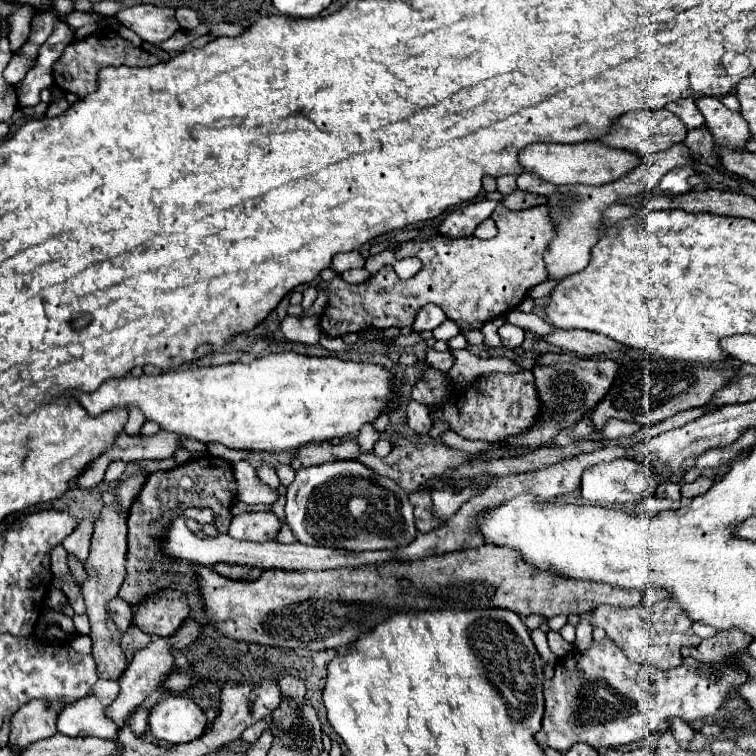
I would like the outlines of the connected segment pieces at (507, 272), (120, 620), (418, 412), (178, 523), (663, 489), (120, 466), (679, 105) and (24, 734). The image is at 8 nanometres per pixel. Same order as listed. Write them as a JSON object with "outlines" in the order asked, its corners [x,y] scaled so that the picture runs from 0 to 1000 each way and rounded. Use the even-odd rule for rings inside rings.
{"outlines":[[[[660,270],[649,286],[657,296],[657,312],[649,317],[634,317],[628,312],[594,315],[573,312],[560,320],[536,320],[525,328],[522,341],[554,341],[560,354],[541,370],[525,368],[520,352],[507,352],[480,376],[459,376],[451,365],[443,365],[435,376],[425,373],[422,381],[435,386],[433,405],[425,415],[422,434],[438,447],[448,447],[462,439],[478,442],[483,434],[533,434],[544,431],[557,405],[573,399],[591,421],[618,434],[626,426],[647,426],[652,418],[665,418],[684,407],[700,381],[724,370],[718,333],[731,317],[731,294],[726,275],[708,272],[700,278],[671,278]]],[[[149,791],[149,794],[144,796],[144,807],[147,807],[149,823],[155,825],[155,833],[157,833],[157,836],[165,836],[165,833],[173,828],[173,820],[176,820],[173,804],[171,804],[160,791]]],[[[541,532],[538,537],[538,561],[544,569],[549,569],[552,574],[567,574],[567,569],[573,566],[573,556],[567,553],[567,542],[552,532]]],[[[234,683],[229,688],[229,696],[218,704],[218,717],[216,717],[216,730],[221,735],[229,735],[234,741],[247,741],[247,743],[258,743],[266,749],[284,749],[290,743],[300,743],[300,746],[327,746],[327,749],[343,749],[348,754],[356,751],[369,751],[369,754],[440,754],[440,751],[472,751],[472,749],[483,749],[483,746],[504,746],[504,743],[515,743],[515,741],[525,741],[525,735],[520,735],[520,730],[525,728],[515,728],[515,730],[456,730],[456,728],[446,728],[446,725],[425,725],[425,722],[406,722],[398,717],[390,720],[372,720],[372,717],[313,717],[311,712],[300,709],[300,706],[290,706],[284,712],[261,712],[247,696],[245,696],[247,683]]],[[[874,638],[866,648],[869,659],[885,659],[885,661],[898,661],[898,640],[896,638]]],[[[149,611],[149,614],[144,614],[144,619],[142,619],[142,624],[139,624],[139,640],[147,640],[147,638],[155,638],[157,632],[160,632],[160,627],[165,624],[165,611]]],[[[896,132],[880,140],[882,146],[888,146],[890,151],[896,151],[909,169],[927,169],[933,167],[933,156],[927,151],[927,146],[922,143],[922,138],[917,132]]],[[[41,926],[38,931],[28,934],[20,947],[15,950],[15,974],[12,984],[36,989],[38,984],[65,976],[75,968],[75,942],[65,942],[54,926]]]]}

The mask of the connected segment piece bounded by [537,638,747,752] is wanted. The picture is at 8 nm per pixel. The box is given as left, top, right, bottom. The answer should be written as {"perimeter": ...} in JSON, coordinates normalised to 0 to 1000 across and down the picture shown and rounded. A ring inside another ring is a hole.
{"perimeter":[[[799,844],[795,849],[784,849],[774,865],[753,865],[742,870],[734,884],[734,894],[729,899],[721,899],[718,905],[721,950],[718,963],[710,971],[710,981],[716,981],[716,987],[726,987],[739,995],[750,995],[763,981],[774,981],[787,992],[798,987],[835,984],[840,979],[851,979],[853,968],[882,966],[885,947],[898,947],[901,952],[914,955],[948,944],[951,937],[962,931],[962,918],[988,899],[985,894],[988,892],[983,886],[978,889],[972,881],[962,884],[962,876],[959,884],[954,878],[954,884],[948,884],[946,892],[935,892],[933,886],[922,884],[919,876],[901,878],[888,886],[872,886],[861,878],[832,876],[832,870],[811,847]]]}

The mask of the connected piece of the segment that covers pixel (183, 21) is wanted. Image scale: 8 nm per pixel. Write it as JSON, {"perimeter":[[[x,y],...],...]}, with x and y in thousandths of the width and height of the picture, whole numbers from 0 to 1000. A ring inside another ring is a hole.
{"perimeter":[[[247,8],[234,11],[234,26],[237,26],[239,37],[245,37],[245,40],[255,40],[258,34],[263,34],[263,24],[261,24],[258,13],[247,11]]]}

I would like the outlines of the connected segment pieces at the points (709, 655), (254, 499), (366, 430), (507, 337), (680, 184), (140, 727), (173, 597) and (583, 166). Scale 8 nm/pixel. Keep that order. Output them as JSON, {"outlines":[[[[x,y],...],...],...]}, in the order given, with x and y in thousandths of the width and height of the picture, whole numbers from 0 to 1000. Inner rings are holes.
{"outlines":[[[[975,831],[966,833],[948,833],[948,839],[943,844],[930,847],[925,854],[919,857],[901,857],[903,870],[918,870],[927,878],[948,878],[959,870],[964,870],[967,865],[983,862],[988,860],[988,854],[993,852],[993,841],[983,839]]],[[[324,608],[308,615],[313,639],[313,661],[324,667],[361,667],[366,651],[343,635],[337,619]]],[[[491,561],[480,563],[480,569],[478,569],[475,577],[472,577],[472,587],[475,587],[478,598],[491,598],[491,595],[493,595],[493,587],[496,587],[499,582],[501,582],[501,574],[493,569]]],[[[665,429],[660,434],[660,447],[663,447],[668,460],[679,463],[679,460],[689,458],[689,452],[692,452],[692,437],[687,431],[679,431],[679,429]]],[[[890,222],[885,225],[874,241],[872,241],[872,251],[880,254],[880,257],[890,257],[890,259],[898,259],[898,257],[906,257],[914,251],[914,243],[909,241],[911,233],[922,230],[919,222]]],[[[184,937],[179,944],[176,944],[176,950],[173,950],[173,966],[179,968],[179,974],[189,974],[189,968],[192,968],[192,963],[194,963],[194,947],[197,947],[197,939],[192,939],[192,937]]],[[[216,780],[184,799],[179,820],[189,820],[187,833],[200,841],[226,841],[250,815],[250,794],[237,780]]],[[[792,185],[784,188],[766,188],[766,190],[702,190],[689,198],[689,220],[694,228],[710,230],[721,241],[729,243],[806,243],[821,233],[827,233],[832,225],[837,225],[843,217],[848,217],[848,206],[840,201],[827,201],[819,196],[806,196],[795,190]]]]}

